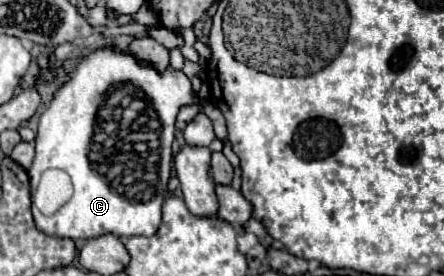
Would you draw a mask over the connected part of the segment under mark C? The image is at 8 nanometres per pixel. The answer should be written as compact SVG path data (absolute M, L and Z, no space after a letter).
M118 45L92 49L76 65L74 75L56 91L50 105L40 115L36 133L36 155L28 171L32 193L36 191L42 171L56 167L64 169L72 177L74 195L54 215L44 215L33 206L36 227L48 235L70 239L92 239L104 233L114 233L118 237L154 235L160 225L160 207L172 169L176 117L182 107L192 103L208 105L208 101L202 99L198 91L194 91L190 79L182 71L172 67L168 67L166 71L158 71L152 63L142 63L136 55L124 53L124 49L120 49Z

